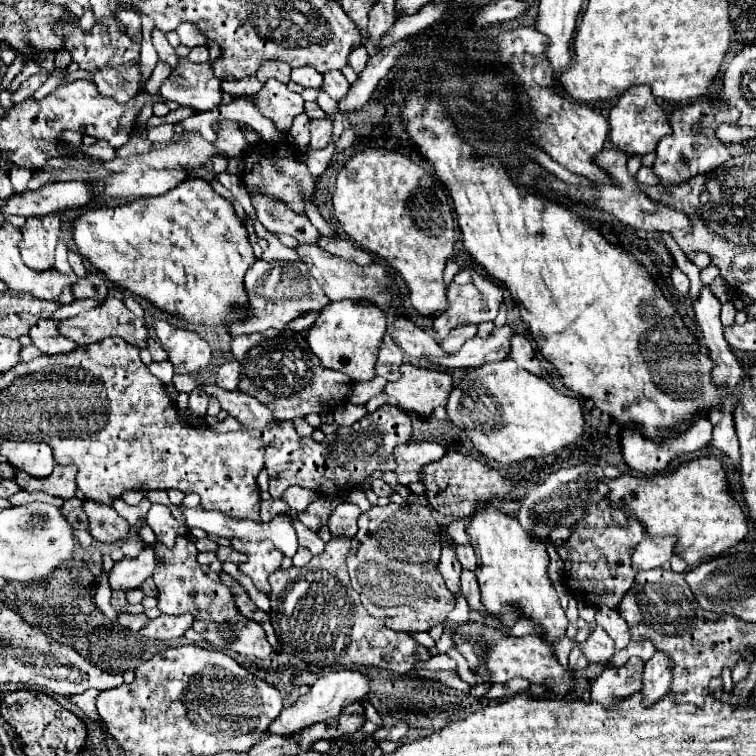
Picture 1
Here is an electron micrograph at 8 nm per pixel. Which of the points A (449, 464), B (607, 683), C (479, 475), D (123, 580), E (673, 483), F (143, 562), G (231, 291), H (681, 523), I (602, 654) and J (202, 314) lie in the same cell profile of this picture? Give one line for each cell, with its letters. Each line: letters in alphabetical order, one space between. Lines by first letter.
A C
B
D F
E H
G J
I

